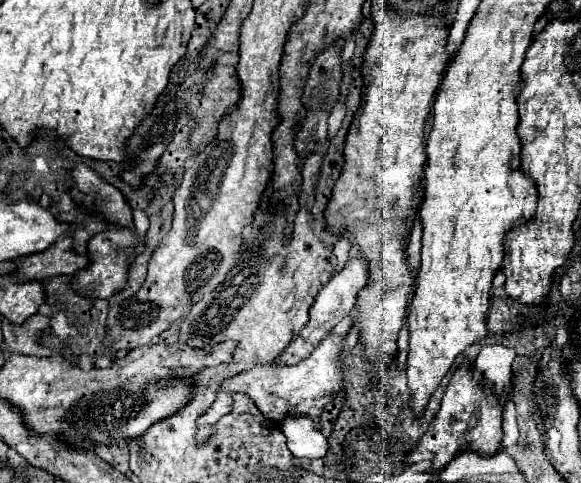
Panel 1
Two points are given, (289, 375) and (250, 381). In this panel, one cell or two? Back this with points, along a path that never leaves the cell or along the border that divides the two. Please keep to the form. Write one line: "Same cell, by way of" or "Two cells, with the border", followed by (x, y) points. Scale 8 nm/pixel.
Same cell, by way of (267, 373)

